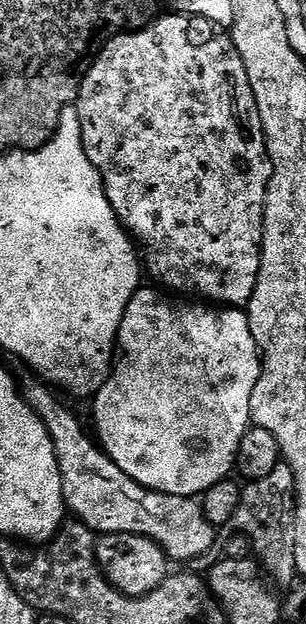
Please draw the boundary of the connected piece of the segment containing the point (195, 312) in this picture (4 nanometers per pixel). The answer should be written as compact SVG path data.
M146 288L136 290L125 308L125 316L121 320L117 339L119 353L117 361L114 363L111 377L93 398L96 430L94 433L97 435L97 441L103 453L111 457L113 464L117 464L117 468L121 468L121 472L125 472L125 476L129 476L145 489L156 490L162 494L176 494L186 498L201 496L209 488L213 488L213 484L224 481L230 475L227 474L230 470L232 473L241 440L251 426L249 400L253 400L253 388L257 388L263 361L259 359L257 340L253 340L253 332L249 332L249 320L242 309L216 308L211 304L196 304L191 300L174 302L173 299L166 298L166 296L171 296L158 289L155 290L146 290Z

